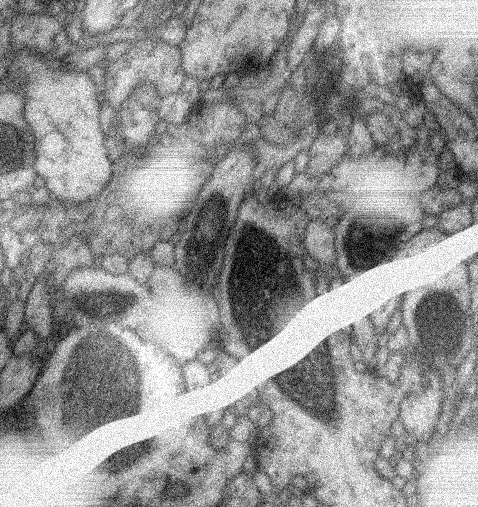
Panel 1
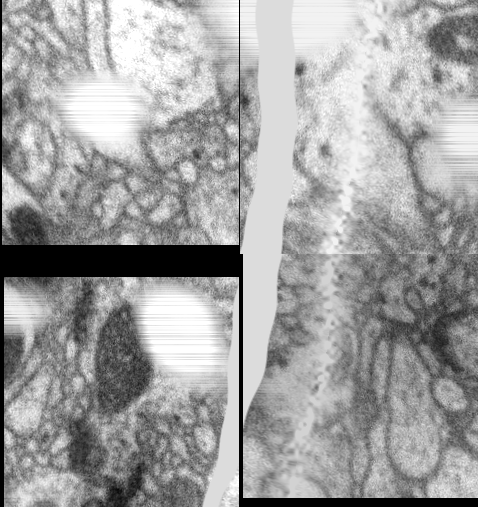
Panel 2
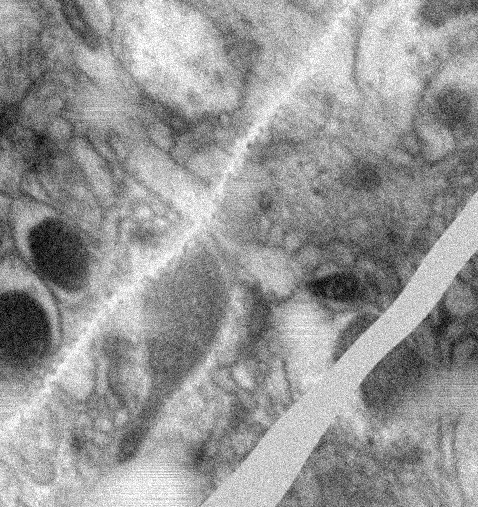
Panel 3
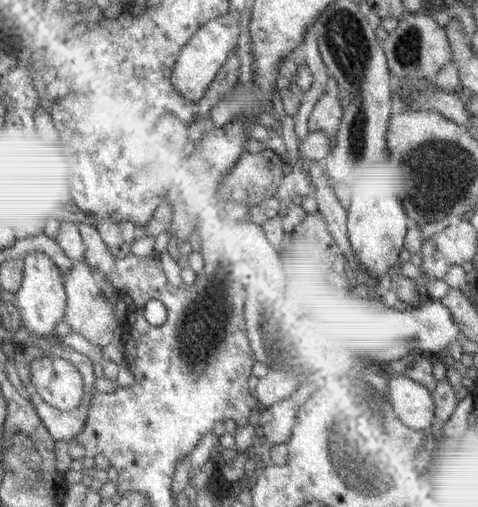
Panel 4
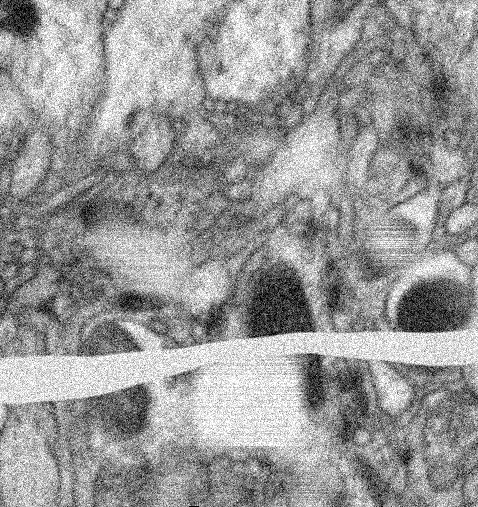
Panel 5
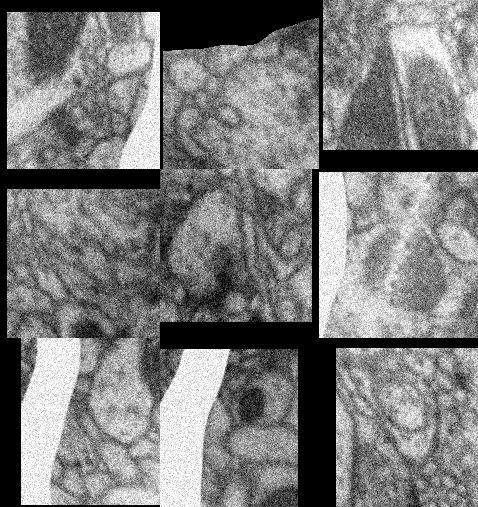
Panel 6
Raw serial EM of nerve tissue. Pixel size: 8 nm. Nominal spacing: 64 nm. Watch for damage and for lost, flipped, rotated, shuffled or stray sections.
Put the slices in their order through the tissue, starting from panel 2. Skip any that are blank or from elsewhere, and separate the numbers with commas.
2, 5, 3, 1, 6, 4

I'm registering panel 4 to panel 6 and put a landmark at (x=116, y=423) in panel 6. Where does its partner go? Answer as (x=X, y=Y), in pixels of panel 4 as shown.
(x=370, y=242)

